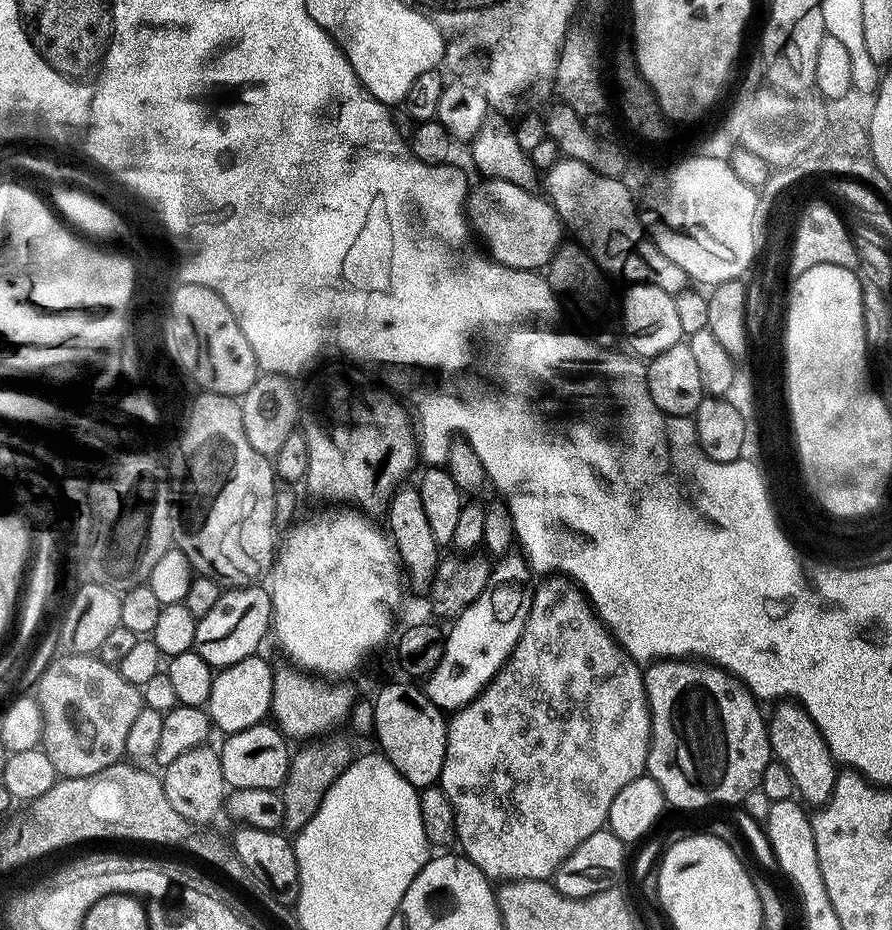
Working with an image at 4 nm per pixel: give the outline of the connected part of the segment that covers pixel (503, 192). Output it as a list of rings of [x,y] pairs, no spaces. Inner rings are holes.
[[[487,178],[479,182],[481,184],[477,188],[475,185],[468,193],[466,211],[468,223],[487,255],[514,270],[535,272],[547,269],[566,233],[552,201],[543,195],[535,196],[537,193],[531,188],[514,186],[514,182]]]

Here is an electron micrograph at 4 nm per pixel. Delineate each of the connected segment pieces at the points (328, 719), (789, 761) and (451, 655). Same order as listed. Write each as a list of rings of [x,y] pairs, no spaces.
[[[292,666],[287,667],[277,667],[272,674],[272,711],[270,716],[276,727],[284,733],[285,737],[291,738],[293,741],[296,739],[297,742],[313,741],[328,735],[333,730],[339,729],[341,727],[339,724],[344,724],[349,719],[349,709],[354,703],[354,695],[352,696],[351,690],[348,688],[335,688],[332,685],[335,683],[325,682],[320,678],[313,679],[316,681],[313,684],[308,684],[309,677],[303,671]]]
[[[780,702],[767,717],[768,737],[772,747],[775,763],[786,766],[790,770],[790,778],[794,778],[796,796],[805,805],[819,806],[825,804],[836,785],[838,765],[830,754],[830,746],[826,738],[818,730],[818,726],[806,714],[806,710],[795,702]]]
[[[511,552],[497,559],[482,594],[453,619],[445,635],[442,660],[422,684],[427,698],[441,711],[456,712],[464,708],[481,695],[505,666],[526,626],[533,604],[530,578],[531,568],[521,553]]]

